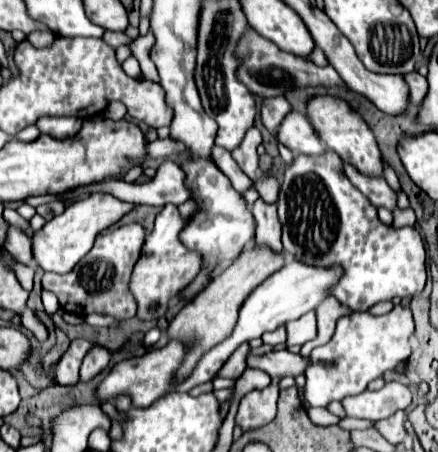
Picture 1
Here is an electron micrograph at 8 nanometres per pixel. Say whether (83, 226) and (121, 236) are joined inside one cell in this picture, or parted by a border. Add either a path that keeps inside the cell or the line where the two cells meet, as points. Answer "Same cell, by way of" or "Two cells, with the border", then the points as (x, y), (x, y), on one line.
Two cells, with the border (45, 272), (66, 275), (90, 252), (96, 237), (101, 232), (111, 229), (114, 225), (120, 223)

